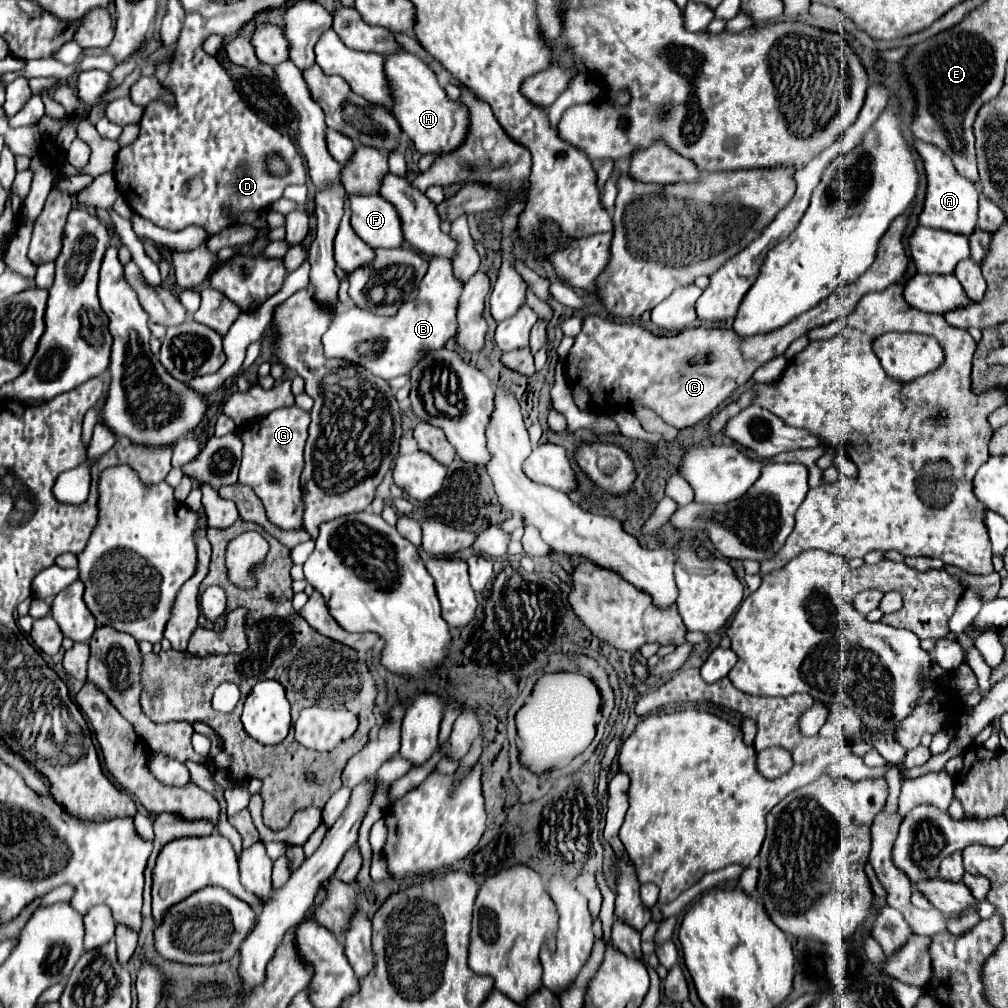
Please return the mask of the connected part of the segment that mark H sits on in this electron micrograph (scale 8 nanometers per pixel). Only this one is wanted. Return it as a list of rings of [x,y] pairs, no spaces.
[[[396,53],[386,57],[386,75],[392,83],[392,95],[396,101],[394,117],[420,155],[446,155],[466,141],[470,111],[464,103],[448,99],[434,69],[426,61],[412,53]]]

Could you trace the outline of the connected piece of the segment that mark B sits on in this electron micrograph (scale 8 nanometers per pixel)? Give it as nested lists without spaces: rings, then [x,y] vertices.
[[[432,257],[428,273],[420,283],[420,293],[414,301],[402,303],[394,317],[372,315],[360,307],[338,311],[322,335],[324,355],[328,359],[346,359],[372,371],[372,375],[390,381],[398,375],[406,375],[412,365],[424,355],[422,351],[440,349],[458,327],[456,311],[462,293],[462,283],[454,277],[452,263],[442,257]]]

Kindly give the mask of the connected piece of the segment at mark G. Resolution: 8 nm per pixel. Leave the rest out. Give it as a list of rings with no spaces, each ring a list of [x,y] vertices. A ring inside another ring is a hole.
[[[282,407],[260,421],[248,425],[240,439],[244,443],[242,449],[242,467],[240,467],[240,483],[254,489],[254,493],[262,499],[266,507],[268,519],[280,519],[280,525],[292,525],[288,529],[298,529],[302,525],[302,487],[300,473],[304,467],[304,443],[308,437],[310,415],[300,407]]]

